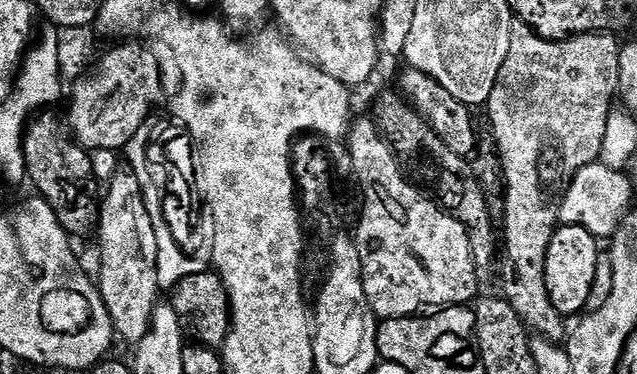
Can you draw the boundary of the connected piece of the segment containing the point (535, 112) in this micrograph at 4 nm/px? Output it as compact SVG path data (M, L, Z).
M520 22L512 29L510 38L510 54L498 74L498 82L494 82L494 90L490 94L486 105L488 111L488 120L492 123L492 132L496 135L496 144L500 147L500 164L502 175L504 177L504 217L506 226L502 230L502 236L508 241L503 241L502 256L508 259L508 265L504 268L504 291L503 295L508 300L510 306L517 311L521 319L529 329L538 333L541 337L551 342L560 342L565 339L566 328L564 332L565 317L561 316L558 310L550 302L550 294L546 290L546 254L550 250L552 235L555 234L560 224L560 201L564 198L564 191L572 184L572 179L578 174L578 170L585 168L587 164L595 164L601 159L600 151L603 149L604 139L607 136L607 122L609 116L614 111L613 102L617 99L617 88L619 86L619 54L621 50L621 41L612 34L585 34L574 36L567 40L544 40L537 36L533 29L527 24Z

